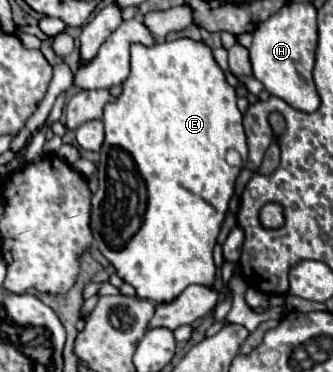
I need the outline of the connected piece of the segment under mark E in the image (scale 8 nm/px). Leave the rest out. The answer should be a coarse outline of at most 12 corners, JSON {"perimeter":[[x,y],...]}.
{"perimeter":[[203,41],[131,45],[95,245],[153,301],[213,285],[247,159]]}

